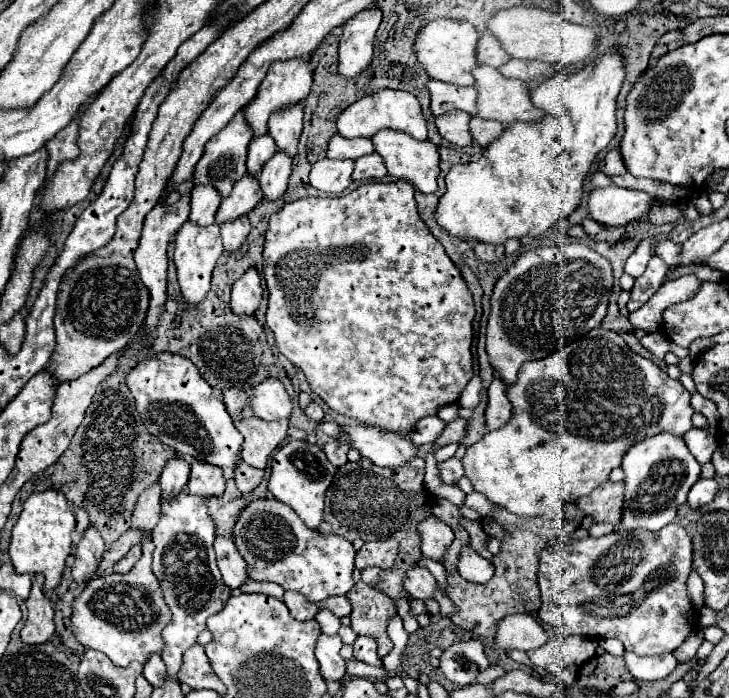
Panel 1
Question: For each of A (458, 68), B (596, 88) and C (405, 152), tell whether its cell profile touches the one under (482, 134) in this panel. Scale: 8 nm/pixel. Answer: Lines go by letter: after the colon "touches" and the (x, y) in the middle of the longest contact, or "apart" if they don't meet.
A: apart
B: touches (496, 138)
C: apart

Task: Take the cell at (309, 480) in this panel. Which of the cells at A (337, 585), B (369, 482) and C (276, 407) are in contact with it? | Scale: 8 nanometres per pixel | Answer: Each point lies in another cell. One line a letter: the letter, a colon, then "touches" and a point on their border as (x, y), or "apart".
A: touches (295, 512)
B: touches (324, 498)
C: apart

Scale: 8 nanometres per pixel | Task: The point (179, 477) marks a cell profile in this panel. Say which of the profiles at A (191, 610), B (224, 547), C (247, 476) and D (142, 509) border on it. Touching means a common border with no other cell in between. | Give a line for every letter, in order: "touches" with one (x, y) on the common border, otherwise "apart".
A: touches (174, 496)
B: apart
C: apart
D: touches (160, 491)

